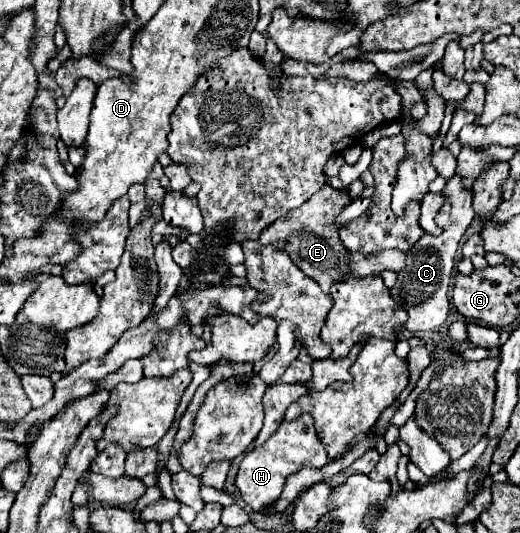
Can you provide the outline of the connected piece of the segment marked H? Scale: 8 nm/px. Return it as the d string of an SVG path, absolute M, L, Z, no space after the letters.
M302 413L296 421L284 421L276 433L272 433L272 437L252 449L240 463L240 471L236 475L236 487L242 493L242 499L254 509L254 511L262 511L270 505L274 505L280 499L280 493L286 485L286 479L304 469L304 467L324 467L328 463L328 455L318 439L314 421L310 413Z

